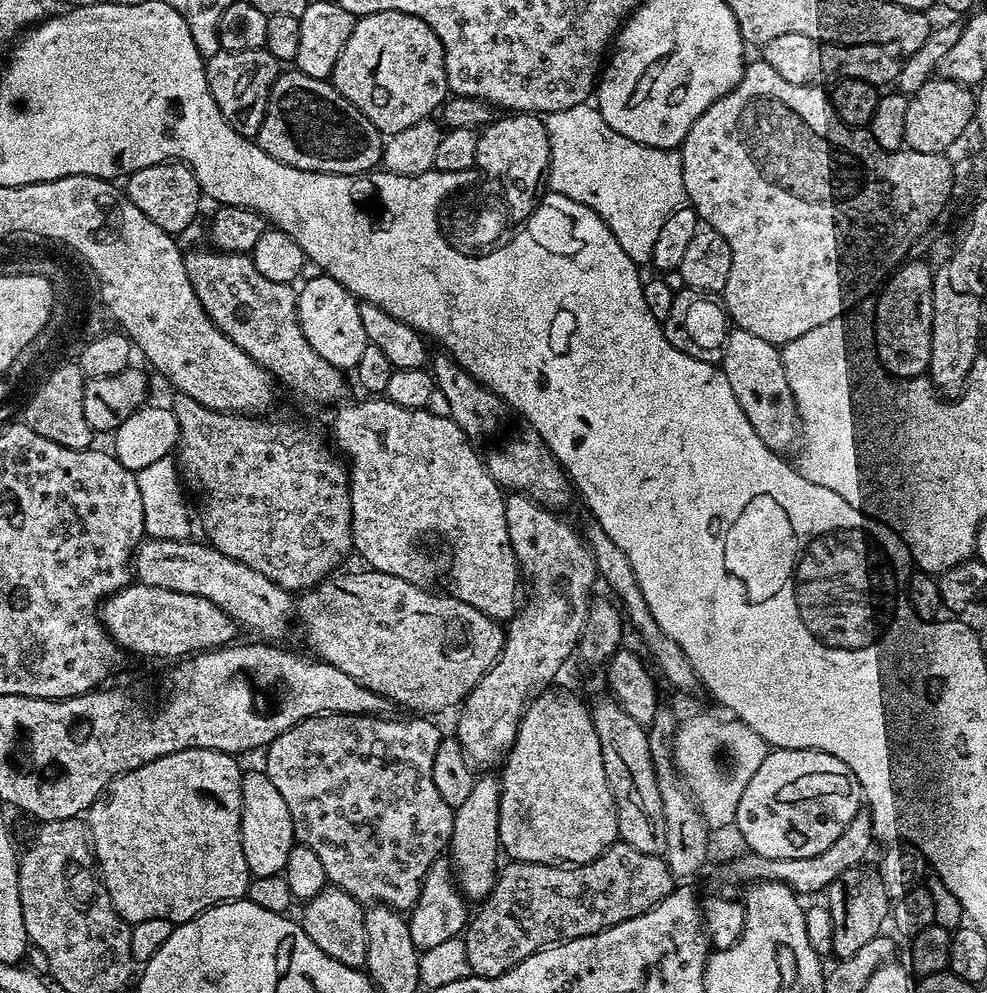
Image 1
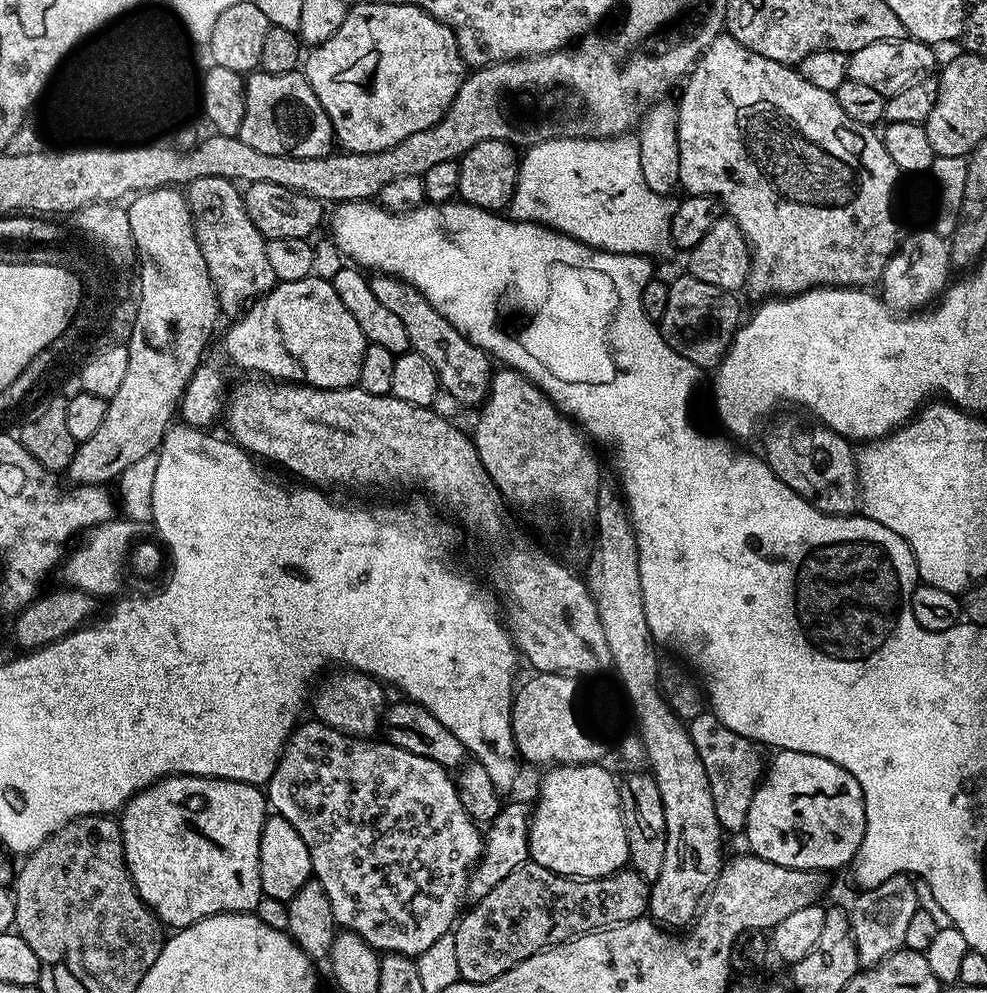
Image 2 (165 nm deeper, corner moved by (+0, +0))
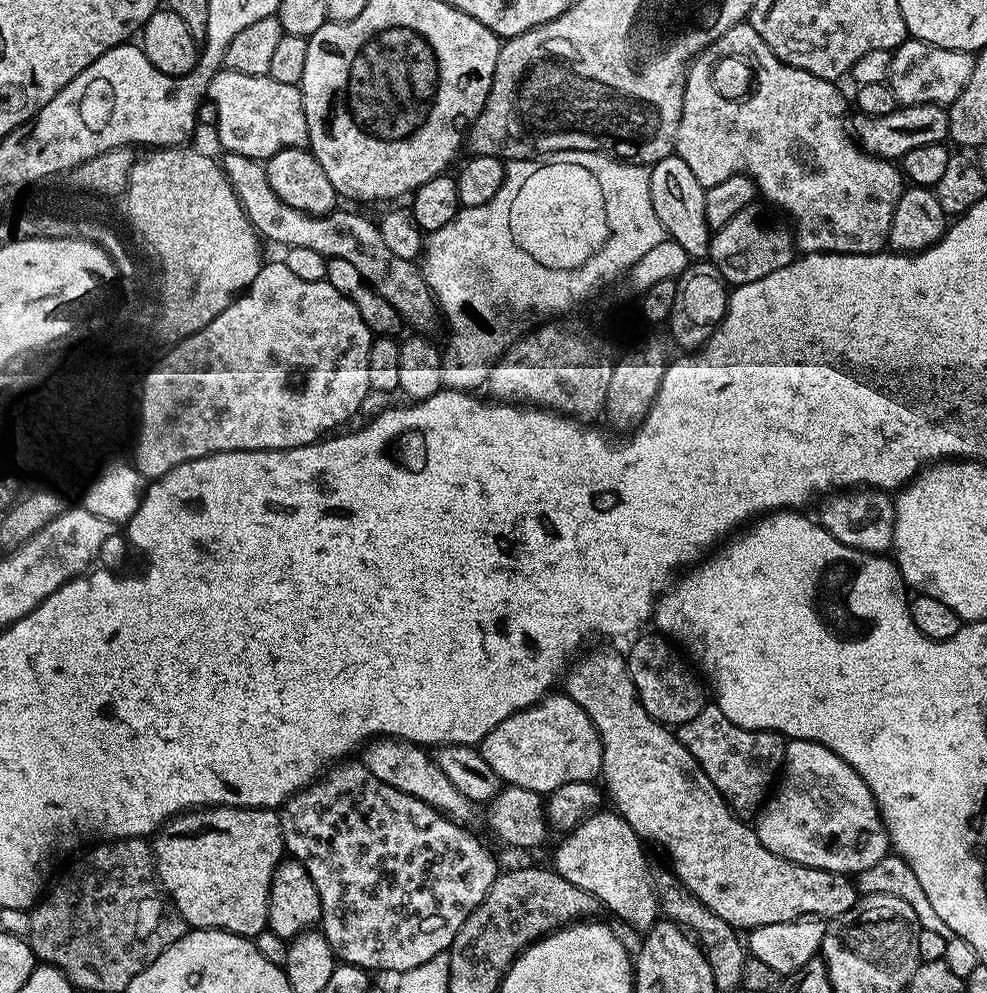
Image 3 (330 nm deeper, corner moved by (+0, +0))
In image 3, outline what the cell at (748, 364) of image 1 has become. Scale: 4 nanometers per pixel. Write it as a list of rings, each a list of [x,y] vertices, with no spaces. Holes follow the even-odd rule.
[[[883,489],[840,490],[827,495],[818,514],[817,523],[838,542],[856,551],[884,554],[892,548],[893,526],[896,517],[895,501]]]

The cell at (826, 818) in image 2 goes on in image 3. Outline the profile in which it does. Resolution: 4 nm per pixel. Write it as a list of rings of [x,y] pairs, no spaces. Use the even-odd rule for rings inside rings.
[[[788,740],[784,745],[782,779],[779,784],[767,797],[754,824],[758,838],[762,846],[766,846],[766,850],[807,868],[845,874],[855,874],[874,866],[889,855],[888,831],[884,829],[884,820],[870,786],[866,786],[859,774],[826,746],[813,740]]]

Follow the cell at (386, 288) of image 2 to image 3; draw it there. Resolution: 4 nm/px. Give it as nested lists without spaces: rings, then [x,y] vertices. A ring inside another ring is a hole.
[[[224,152],[222,158],[224,175],[232,183],[248,220],[265,241],[284,244],[285,249],[307,246],[326,258],[346,258],[346,262],[351,262],[358,274],[362,274],[365,282],[382,294],[394,310],[398,310],[401,321],[407,327],[409,324],[413,333],[432,334],[436,320],[438,324],[438,309],[430,286],[424,281],[423,271],[413,261],[398,258],[398,254],[391,252],[386,242],[382,242],[380,229],[373,221],[371,224],[366,217],[343,210],[331,212],[329,216],[311,216],[302,210],[294,210],[294,206],[286,206],[286,202],[270,190],[263,163],[233,152]]]

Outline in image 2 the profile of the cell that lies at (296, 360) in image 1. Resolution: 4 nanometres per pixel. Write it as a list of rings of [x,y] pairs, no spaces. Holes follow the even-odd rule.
[[[221,176],[198,178],[187,185],[186,199],[192,211],[196,241],[202,250],[202,258],[206,258],[206,270],[212,279],[221,313],[235,318],[278,283],[266,255],[268,241],[250,222],[241,189],[233,181]]]

